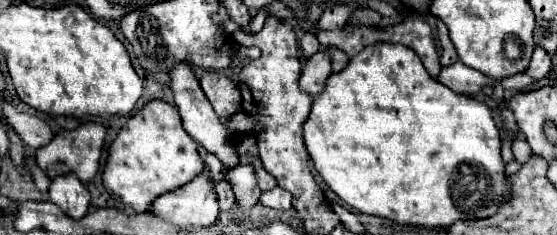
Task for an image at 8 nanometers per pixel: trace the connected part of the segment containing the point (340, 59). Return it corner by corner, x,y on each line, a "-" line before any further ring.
330,47
328,51
330,51
330,55
332,55
332,73
342,71
342,69
346,67
346,63
348,63
348,57
346,57
342,51
334,49
334,47

